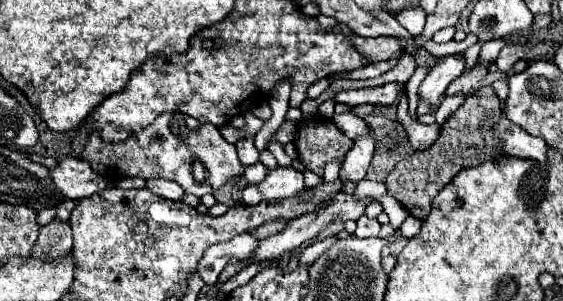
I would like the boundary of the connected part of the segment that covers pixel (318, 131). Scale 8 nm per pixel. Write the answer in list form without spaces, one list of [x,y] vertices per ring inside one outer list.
[[[301,118],[295,132],[295,148],[305,168],[321,176],[327,162],[345,158],[353,148],[353,140],[343,138],[343,132],[331,120]]]

